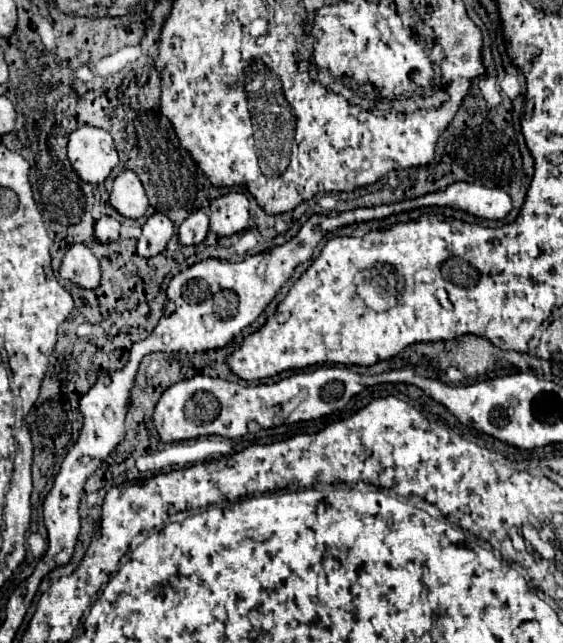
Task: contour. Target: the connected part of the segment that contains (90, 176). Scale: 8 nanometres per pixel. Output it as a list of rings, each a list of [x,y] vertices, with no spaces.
[[[82,126],[70,134],[68,160],[84,182],[100,184],[118,164],[118,154],[106,130]]]

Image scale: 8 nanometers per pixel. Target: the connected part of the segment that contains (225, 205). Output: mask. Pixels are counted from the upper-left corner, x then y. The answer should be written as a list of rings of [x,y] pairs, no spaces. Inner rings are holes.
[[[230,192],[210,204],[210,230],[218,236],[232,236],[248,226],[248,198],[240,192]]]

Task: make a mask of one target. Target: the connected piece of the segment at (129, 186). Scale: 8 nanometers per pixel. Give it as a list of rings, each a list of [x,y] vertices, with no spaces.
[[[124,170],[114,180],[114,186],[110,192],[110,206],[124,218],[138,220],[140,216],[144,216],[148,206],[148,196],[142,188],[142,182],[132,170]]]

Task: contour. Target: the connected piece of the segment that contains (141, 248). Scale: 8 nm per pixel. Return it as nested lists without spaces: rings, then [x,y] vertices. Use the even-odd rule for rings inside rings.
[[[154,214],[148,218],[148,222],[142,226],[142,236],[138,240],[138,254],[142,258],[158,256],[168,240],[174,236],[174,224],[164,214]]]

